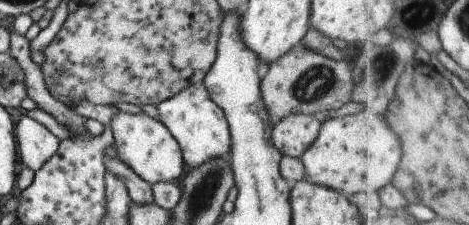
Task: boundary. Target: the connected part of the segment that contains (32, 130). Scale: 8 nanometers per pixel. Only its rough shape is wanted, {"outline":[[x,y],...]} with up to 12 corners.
{"outline":[[27,114],[16,123],[20,161],[34,171],[58,137]]}

